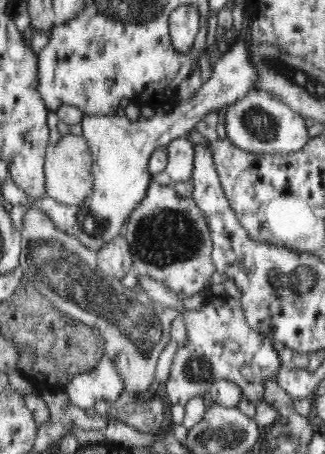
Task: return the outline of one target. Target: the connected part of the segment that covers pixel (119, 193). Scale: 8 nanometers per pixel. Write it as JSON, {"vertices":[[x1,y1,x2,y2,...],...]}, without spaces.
{"vertices":[[246,44,229,45,224,49,223,54,217,57,209,80,202,83,192,98,178,103,170,113,156,112,152,118,140,117,135,121,130,120,126,115,83,113,81,120,83,137,87,140,93,158,92,193,77,209,68,210,66,206,50,196,35,199,32,206,45,212,61,232,76,236,88,250,97,252,114,238,122,236,130,214,136,210,136,206,144,200,148,192,151,176,148,161,154,150,168,146,174,139,184,137,207,113,234,104,252,89,257,88,255,86,256,69,251,63,251,58,248,60,246,56,248,56]]}

